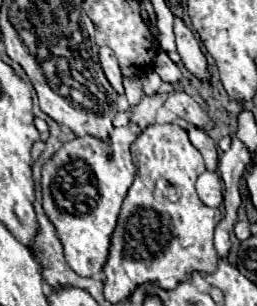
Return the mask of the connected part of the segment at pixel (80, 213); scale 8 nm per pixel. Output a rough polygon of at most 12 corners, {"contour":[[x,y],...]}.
{"contour":[[137,134],[63,144],[43,208],[79,276],[103,274]]}

